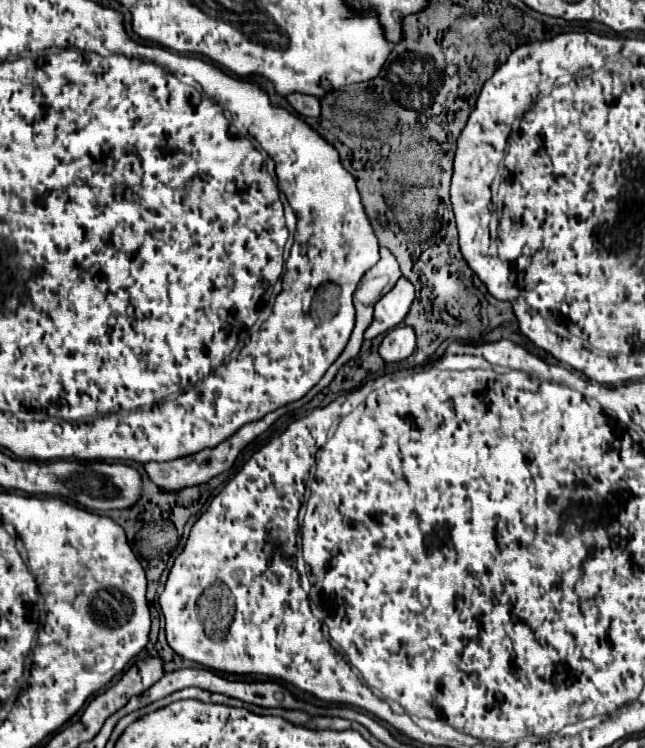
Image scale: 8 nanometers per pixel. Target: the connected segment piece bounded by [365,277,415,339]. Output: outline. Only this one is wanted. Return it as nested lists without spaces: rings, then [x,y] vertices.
[[[401,277],[395,283],[395,287],[375,303],[373,323],[365,331],[365,339],[375,339],[377,335],[395,329],[409,313],[413,299],[415,299],[415,289],[411,281]]]

